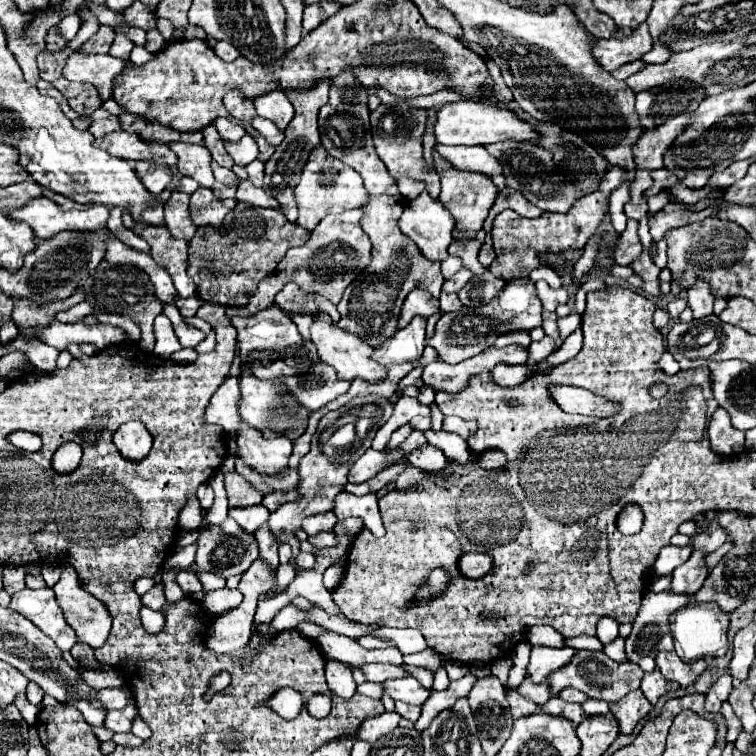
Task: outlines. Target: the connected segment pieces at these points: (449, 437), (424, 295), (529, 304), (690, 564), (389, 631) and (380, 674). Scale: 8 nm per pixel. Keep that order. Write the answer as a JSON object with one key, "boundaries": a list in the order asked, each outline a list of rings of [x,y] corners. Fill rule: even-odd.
{"boundaries":[[[[429,430],[429,432],[425,432],[425,436],[427,436],[427,442],[439,446],[449,460],[455,460],[457,464],[467,464],[469,462],[469,458],[471,458],[469,446],[459,434],[445,432],[445,430],[441,430],[441,432]]],[[[415,288],[409,292],[409,296],[403,302],[403,310],[399,314],[397,328],[405,328],[413,316],[425,316],[429,318],[431,314],[439,312],[439,300],[429,296],[429,292],[423,292],[421,288]]],[[[531,278],[509,280],[489,304],[481,308],[461,308],[459,312],[443,312],[435,324],[433,336],[427,340],[437,352],[437,360],[447,364],[459,364],[471,356],[477,356],[485,348],[493,346],[497,336],[511,330],[531,330],[541,326],[541,300],[537,298]]],[[[693,550],[691,558],[679,568],[675,568],[673,582],[671,582],[673,592],[693,596],[701,588],[701,584],[709,574],[709,568],[705,566],[705,556],[707,554],[703,550]]],[[[379,628],[377,632],[371,632],[383,640],[393,640],[401,652],[421,652],[427,648],[425,638],[417,630],[395,630],[395,628]]],[[[367,664],[363,668],[363,672],[365,672],[367,680],[371,680],[371,682],[385,682],[385,680],[409,676],[407,670],[403,670],[399,666],[387,666],[387,664]]]]}

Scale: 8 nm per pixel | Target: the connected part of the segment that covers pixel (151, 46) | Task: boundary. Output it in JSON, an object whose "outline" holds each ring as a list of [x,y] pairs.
{"outline":[[[153,28],[153,30],[149,30],[147,32],[147,44],[145,44],[145,48],[149,50],[149,52],[159,52],[159,48],[165,48],[167,46],[167,42],[163,40],[163,36]]]}

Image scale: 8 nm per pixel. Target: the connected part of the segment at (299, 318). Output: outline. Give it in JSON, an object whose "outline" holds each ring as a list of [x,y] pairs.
{"outline":[[[291,314],[291,320],[297,324],[301,336],[303,336],[305,340],[309,340],[309,324],[313,322],[313,318],[307,316],[307,314]]]}

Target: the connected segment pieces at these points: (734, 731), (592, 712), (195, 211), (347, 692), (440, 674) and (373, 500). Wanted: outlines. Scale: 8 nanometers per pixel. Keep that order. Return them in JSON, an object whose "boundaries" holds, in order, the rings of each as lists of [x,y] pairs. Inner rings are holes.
{"boundaries":[[[[725,702],[725,704],[721,706],[719,712],[723,714],[725,724],[727,724],[727,736],[725,736],[725,742],[735,742],[737,736],[739,736],[739,732],[741,732],[741,722],[739,722],[739,718],[735,716],[733,708],[729,706],[729,702]]],[[[587,700],[583,704],[583,710],[589,714],[589,716],[605,716],[609,712],[609,704],[603,702],[603,700]]],[[[199,188],[195,194],[191,194],[189,214],[191,222],[196,226],[210,225],[225,234],[223,220],[225,214],[235,206],[235,200],[217,200],[209,188]]],[[[327,660],[325,664],[325,676],[327,676],[327,684],[331,688],[331,692],[335,696],[341,698],[351,698],[357,690],[357,684],[351,676],[351,668],[347,664],[335,662],[335,660]]],[[[441,664],[441,668],[437,670],[434,674],[434,681],[432,690],[434,691],[442,691],[445,690],[449,686],[449,678],[447,678],[447,670],[445,670],[445,666]]],[[[339,492],[335,496],[333,512],[337,516],[337,522],[343,522],[345,518],[351,518],[351,516],[359,516],[359,518],[363,518],[365,526],[377,538],[383,536],[383,524],[381,524],[381,516],[379,516],[377,496],[375,494],[353,496],[353,494],[347,494],[347,492]]]]}

